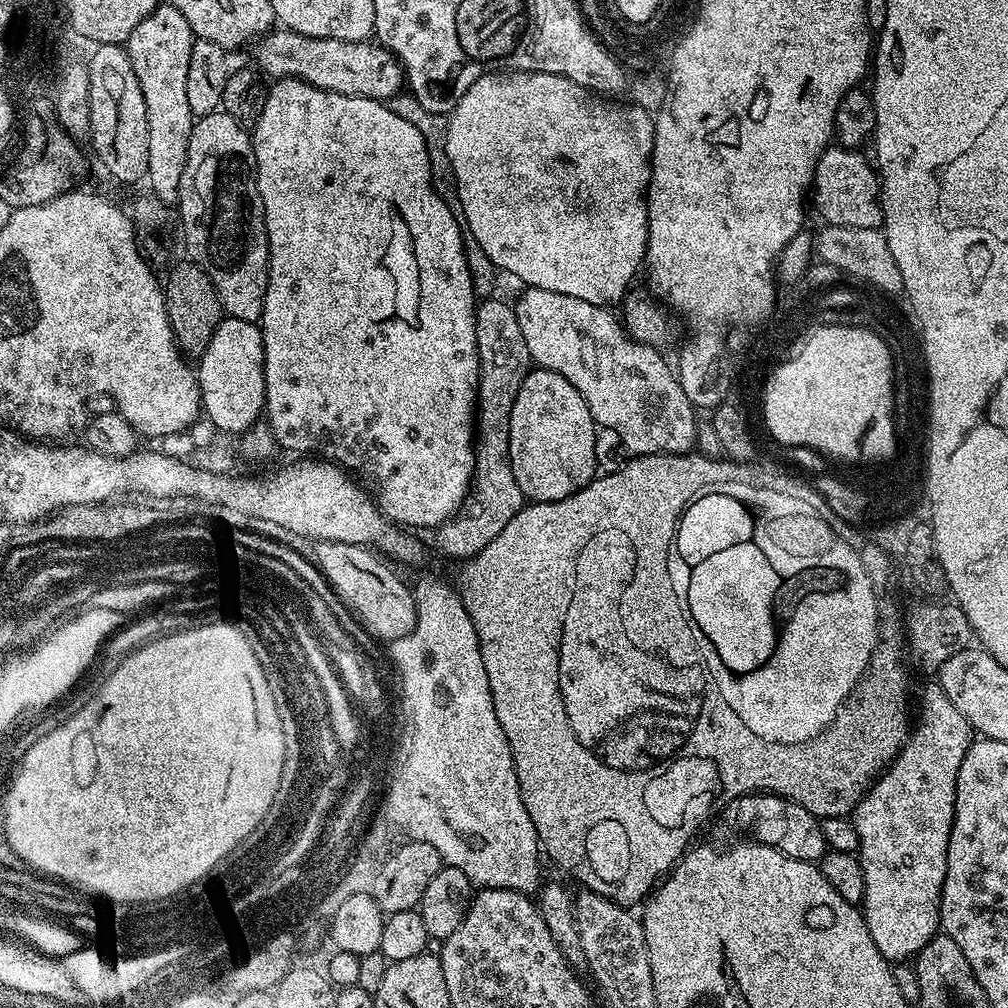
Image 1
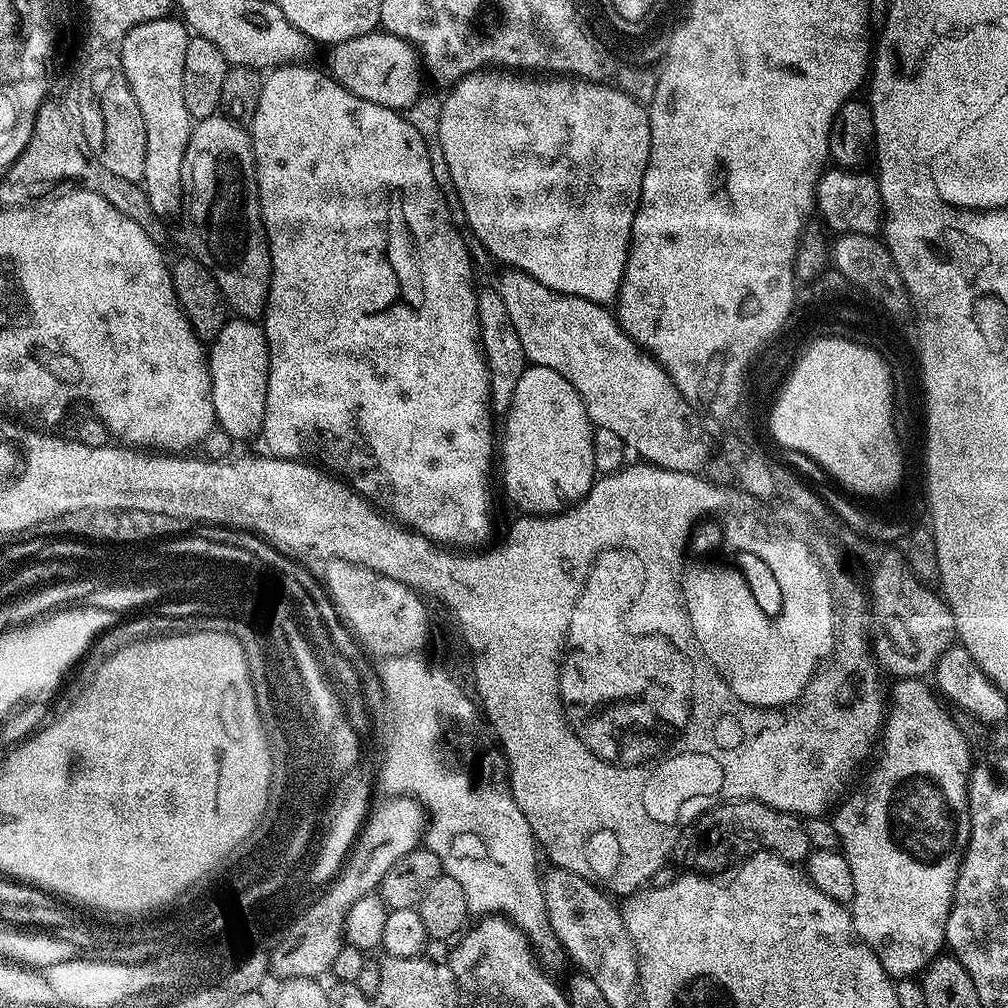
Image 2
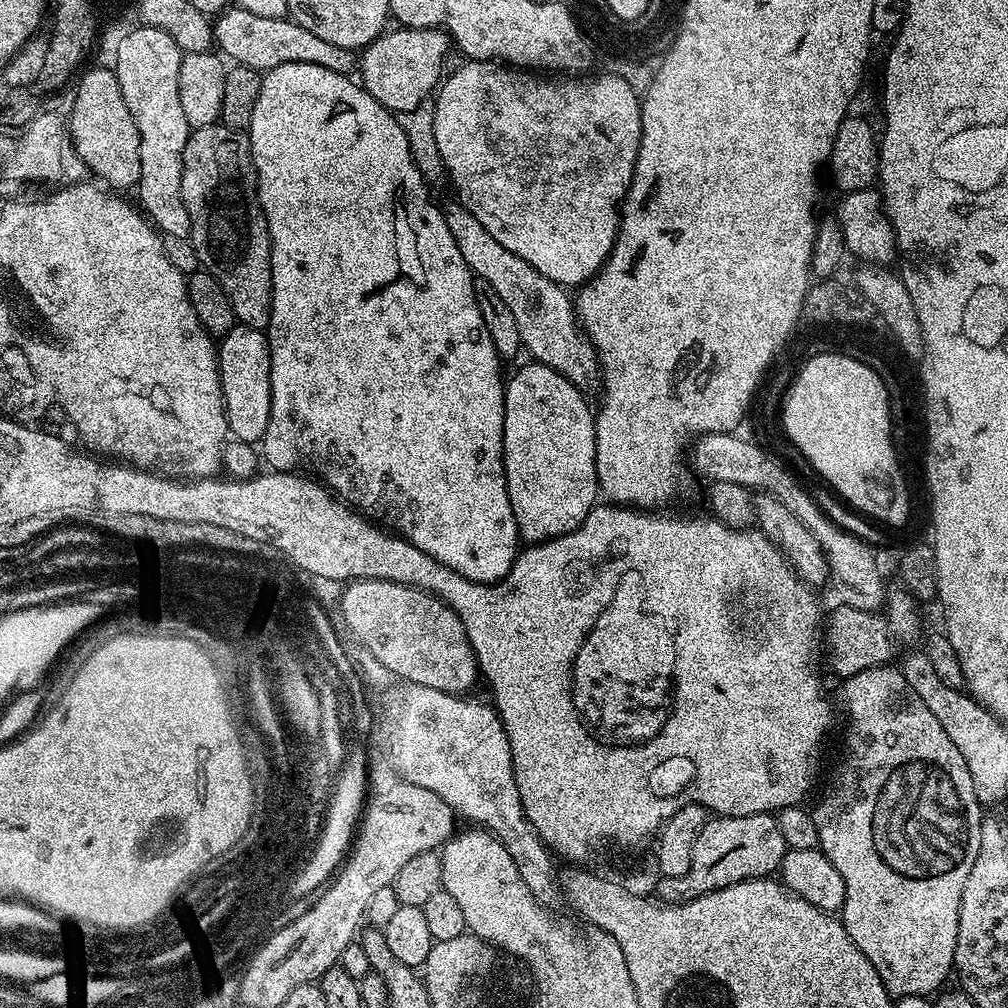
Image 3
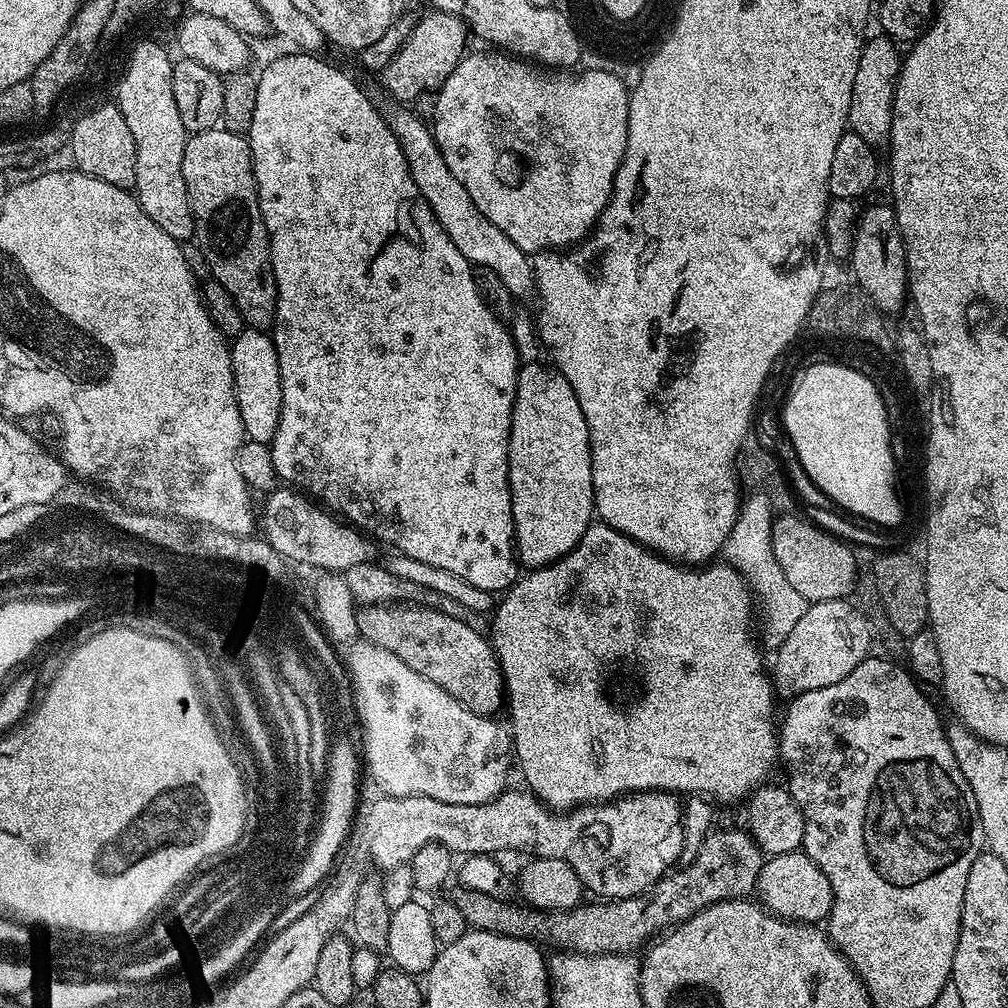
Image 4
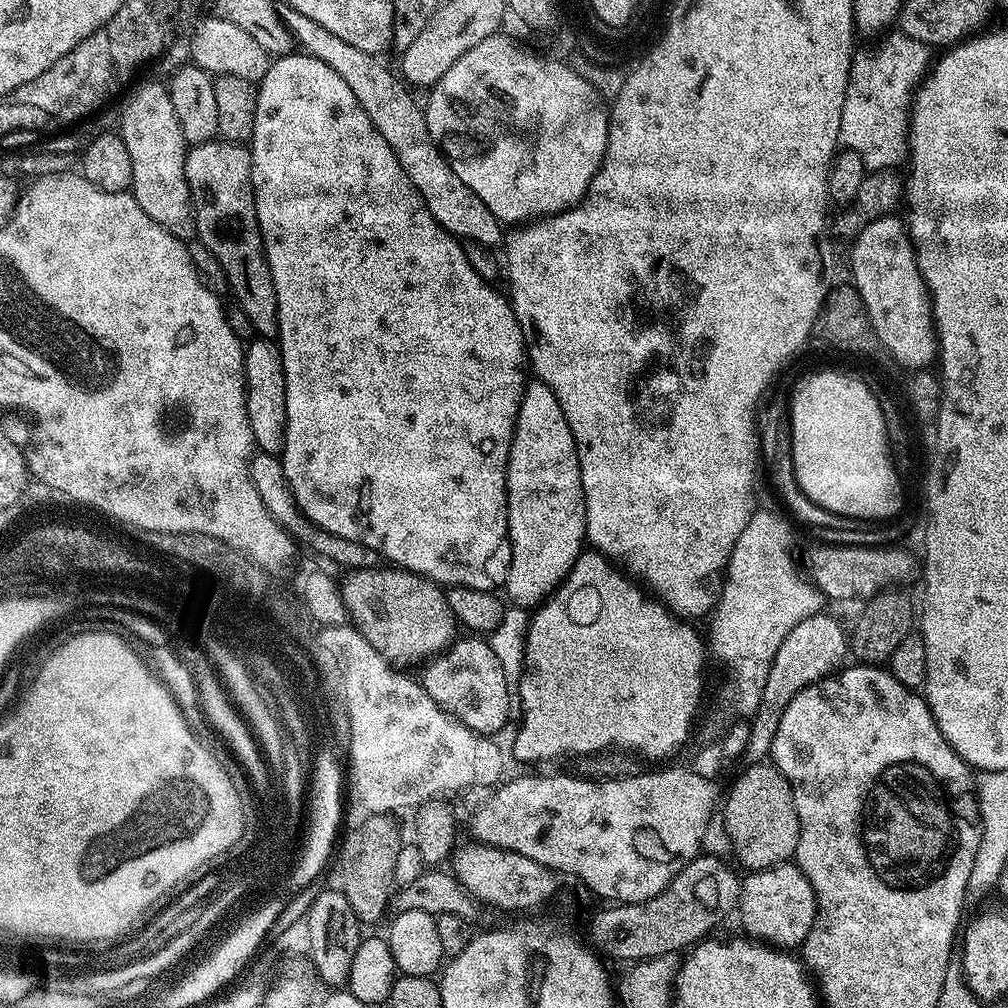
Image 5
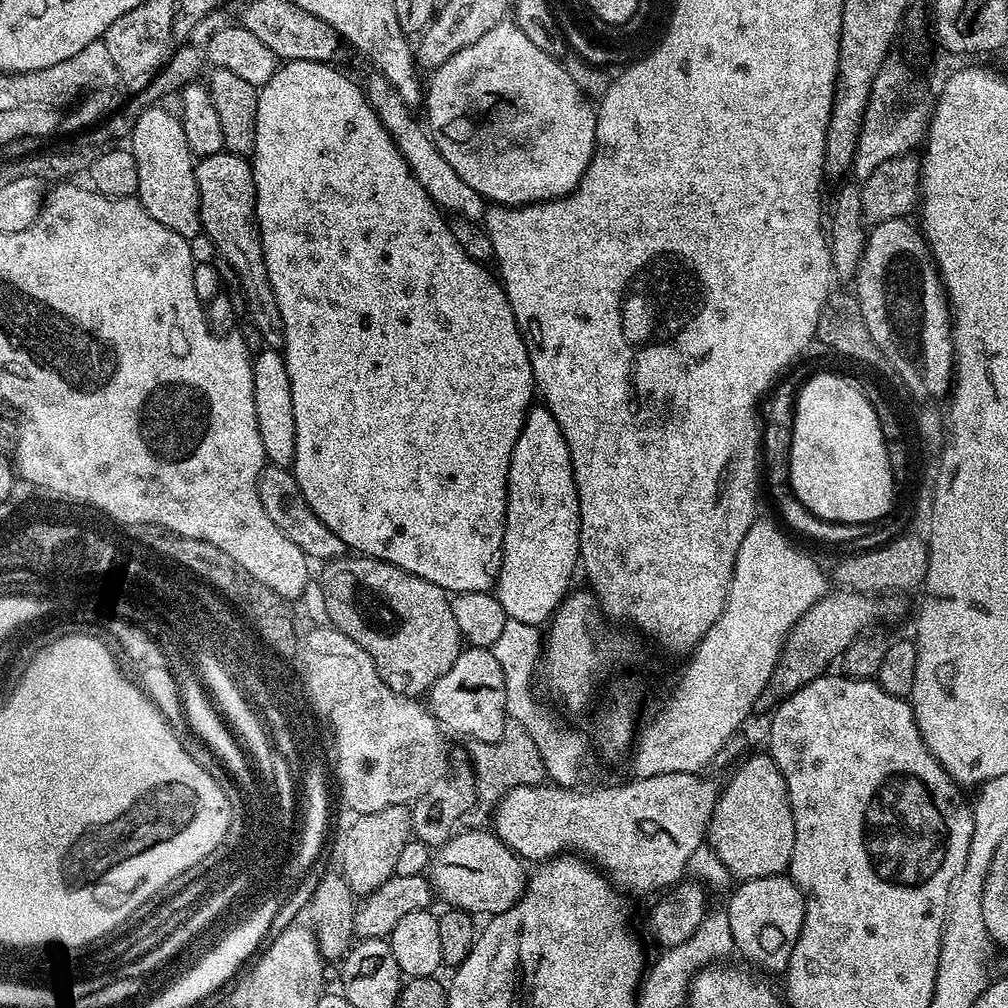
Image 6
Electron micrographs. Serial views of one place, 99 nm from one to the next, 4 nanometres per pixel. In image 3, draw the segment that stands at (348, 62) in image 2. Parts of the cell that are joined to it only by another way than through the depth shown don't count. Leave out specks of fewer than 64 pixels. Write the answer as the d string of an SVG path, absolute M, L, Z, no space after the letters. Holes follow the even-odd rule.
M400 26L395 30L397 32L381 34L359 53L358 80L383 108L399 114L414 110L414 106L429 99L437 91L446 72L444 59L448 56L448 48L450 52L450 41L438 28Z

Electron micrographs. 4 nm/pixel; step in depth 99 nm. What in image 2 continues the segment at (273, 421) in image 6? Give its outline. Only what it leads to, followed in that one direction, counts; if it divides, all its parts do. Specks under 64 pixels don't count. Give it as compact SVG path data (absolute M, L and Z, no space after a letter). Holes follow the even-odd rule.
M230 318L210 341L206 355L218 428L236 442L257 439L264 430L268 385L268 343L263 327L255 320Z

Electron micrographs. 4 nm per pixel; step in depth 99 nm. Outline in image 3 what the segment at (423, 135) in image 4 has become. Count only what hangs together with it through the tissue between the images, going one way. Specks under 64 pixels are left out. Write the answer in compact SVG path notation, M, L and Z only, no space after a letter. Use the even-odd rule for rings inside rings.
M453 202L449 208L443 209L446 218L446 226L450 226L450 234L454 234L454 242L458 242L458 250L462 250L462 258L466 258L466 266L471 268L479 279L490 282L494 290L510 306L514 313L520 343L525 353L529 352L531 359L538 364L545 364L558 374L562 374L575 388L589 390L597 387L602 376L600 360L596 356L596 347L588 341L584 329L580 327L576 319L576 306L571 295L567 296L561 285L555 284L550 278L538 274L530 262L518 258L518 254L510 254L502 246L502 242L496 241L466 210L464 205Z

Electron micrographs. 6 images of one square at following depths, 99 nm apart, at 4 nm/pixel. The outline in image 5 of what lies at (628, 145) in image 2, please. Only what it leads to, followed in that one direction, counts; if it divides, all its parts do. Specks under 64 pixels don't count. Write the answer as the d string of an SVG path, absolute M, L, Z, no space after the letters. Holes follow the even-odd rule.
M497 34L478 42L474 50L466 50L466 54L462 54L462 58L458 58L458 62L454 62L454 66L450 66L446 74L442 74L439 82L433 84L427 93L428 104L426 100L424 117L432 140L440 147L441 154L450 162L454 174L458 174L458 178L462 178L462 182L466 182L466 186L470 186L470 190L474 190L474 194L478 194L478 198L486 202L486 210L490 210L490 214L494 214L494 218L500 221L501 225L524 226L529 222L540 222L545 218L557 217L561 213L568 212L569 209L576 208L583 200L588 187L600 170L600 164L608 149L610 108L606 100L604 104L599 90L586 77L579 76L574 69L567 68L556 60L543 60L542 57L519 48L510 37L504 35Z

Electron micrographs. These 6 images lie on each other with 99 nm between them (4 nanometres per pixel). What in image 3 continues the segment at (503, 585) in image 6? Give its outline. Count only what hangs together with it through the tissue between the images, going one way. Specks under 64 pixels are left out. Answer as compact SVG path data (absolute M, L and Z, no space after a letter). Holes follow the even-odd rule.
M527 363L522 365L513 376L509 375L504 386L504 473L510 494L510 510L514 510L516 529L520 531L521 541L534 545L542 543L543 540L553 540L582 526L586 514L590 514L590 510L598 503L600 483L596 477L596 417L593 405L588 405L588 400L584 397L587 395L581 389L575 388L565 376L558 374L558 370L545 364Z

